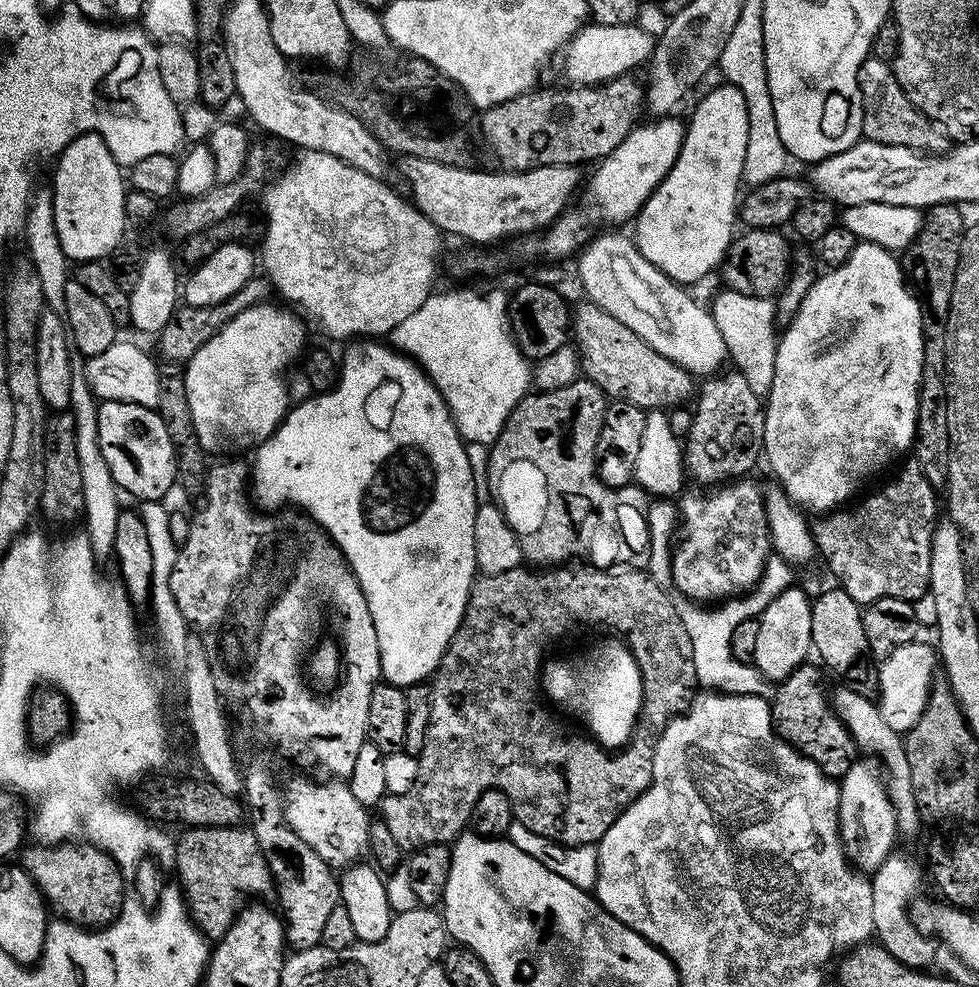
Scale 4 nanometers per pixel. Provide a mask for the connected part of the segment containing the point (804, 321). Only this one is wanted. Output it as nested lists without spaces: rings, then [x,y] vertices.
[[[857,243],[852,253],[840,265],[825,271],[824,277],[813,279],[812,289],[802,298],[798,310],[787,321],[788,328],[779,333],[774,358],[774,382],[770,386],[764,404],[764,443],[762,456],[768,459],[768,468],[776,475],[775,483],[797,509],[809,508],[816,514],[827,514],[847,505],[856,487],[867,476],[872,476],[883,464],[888,464],[899,452],[913,447],[916,438],[916,415],[918,414],[918,394],[924,365],[924,331],[920,307],[912,296],[912,289],[906,283],[899,259],[888,249],[877,244]]]

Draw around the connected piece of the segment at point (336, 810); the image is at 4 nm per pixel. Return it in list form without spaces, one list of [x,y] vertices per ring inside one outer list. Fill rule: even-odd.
[[[340,778],[325,779],[325,784],[315,784],[312,780],[292,780],[282,792],[282,803],[284,806],[284,822],[288,827],[322,858],[322,862],[329,864],[334,870],[344,870],[357,863],[368,851],[368,825],[370,823],[370,812],[350,794],[347,783]]]

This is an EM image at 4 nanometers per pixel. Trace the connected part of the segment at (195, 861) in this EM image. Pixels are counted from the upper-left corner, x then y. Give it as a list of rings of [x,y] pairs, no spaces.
[[[248,826],[234,828],[198,828],[189,827],[181,834],[180,840],[175,841],[176,864],[180,867],[179,887],[187,903],[192,923],[204,933],[209,941],[215,942],[230,930],[241,908],[245,907],[249,898],[264,898],[268,891],[273,891],[274,881],[272,872],[264,857],[264,849],[256,840],[256,834]]]

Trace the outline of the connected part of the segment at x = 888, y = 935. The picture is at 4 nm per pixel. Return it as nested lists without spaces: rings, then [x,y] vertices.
[[[893,854],[871,877],[873,895],[873,933],[877,943],[902,965],[913,970],[926,970],[936,958],[938,948],[935,939],[926,938],[910,918],[908,906],[920,886],[917,868],[904,856]]]

